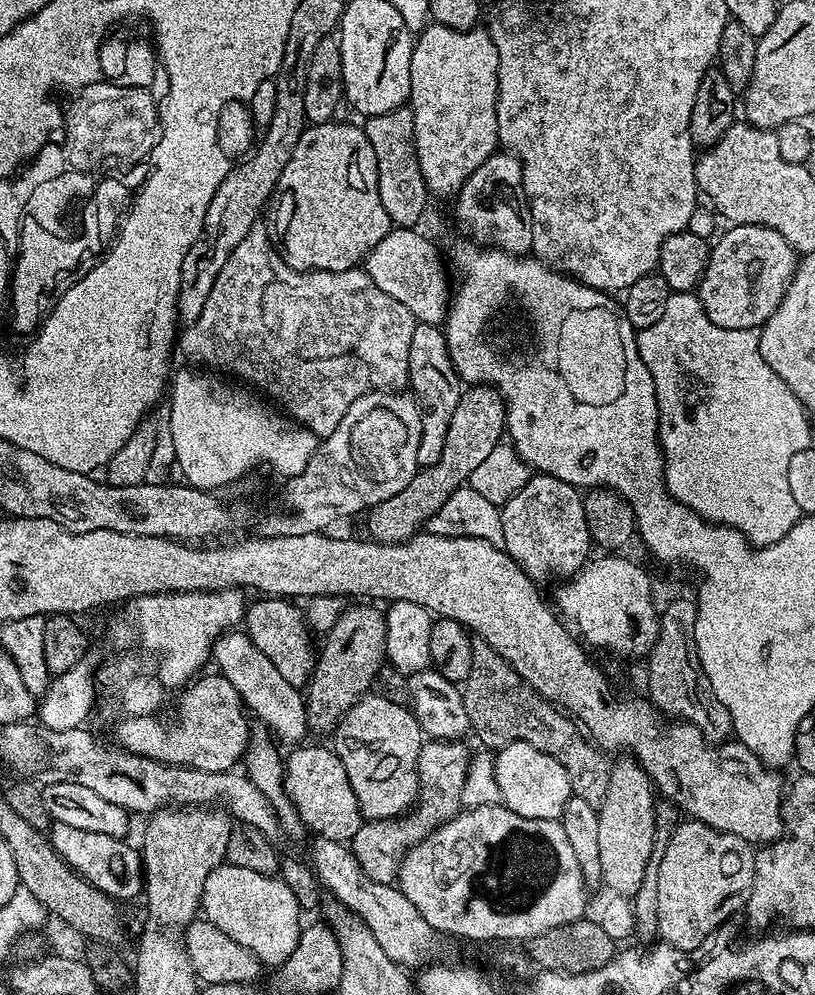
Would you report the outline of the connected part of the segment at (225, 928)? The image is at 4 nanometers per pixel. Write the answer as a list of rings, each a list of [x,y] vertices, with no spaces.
[[[225,862],[206,878],[200,902],[203,915],[210,923],[234,942],[248,948],[265,965],[283,965],[299,944],[302,929],[300,903],[294,898],[294,890],[276,876],[254,874],[254,870],[242,870],[242,866]]]

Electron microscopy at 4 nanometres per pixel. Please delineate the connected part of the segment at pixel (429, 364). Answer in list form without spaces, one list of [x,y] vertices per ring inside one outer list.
[[[417,323],[414,338],[410,338],[410,358],[408,359],[408,384],[414,393],[416,405],[422,418],[422,438],[418,441],[418,462],[420,468],[429,468],[442,454],[446,442],[446,430],[450,418],[460,401],[462,381],[456,375],[452,359],[446,346],[443,331],[435,324]]]

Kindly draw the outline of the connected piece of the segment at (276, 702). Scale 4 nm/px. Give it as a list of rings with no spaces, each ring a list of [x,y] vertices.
[[[233,630],[225,632],[212,643],[211,659],[216,660],[219,675],[225,676],[238,690],[238,694],[244,700],[247,709],[260,718],[264,724],[263,727],[268,729],[274,736],[280,738],[281,745],[296,746],[301,743],[300,740],[304,735],[309,735],[308,727],[308,705],[306,696],[301,689],[290,686],[282,674],[278,674],[278,669],[271,664],[270,658],[254,646],[254,642],[248,636],[247,631]]]

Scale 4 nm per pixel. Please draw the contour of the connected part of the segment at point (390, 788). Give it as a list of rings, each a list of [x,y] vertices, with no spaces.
[[[363,696],[334,729],[334,751],[346,766],[360,811],[371,820],[395,820],[417,803],[420,794],[418,758],[422,733],[416,716],[407,707],[384,696]]]

